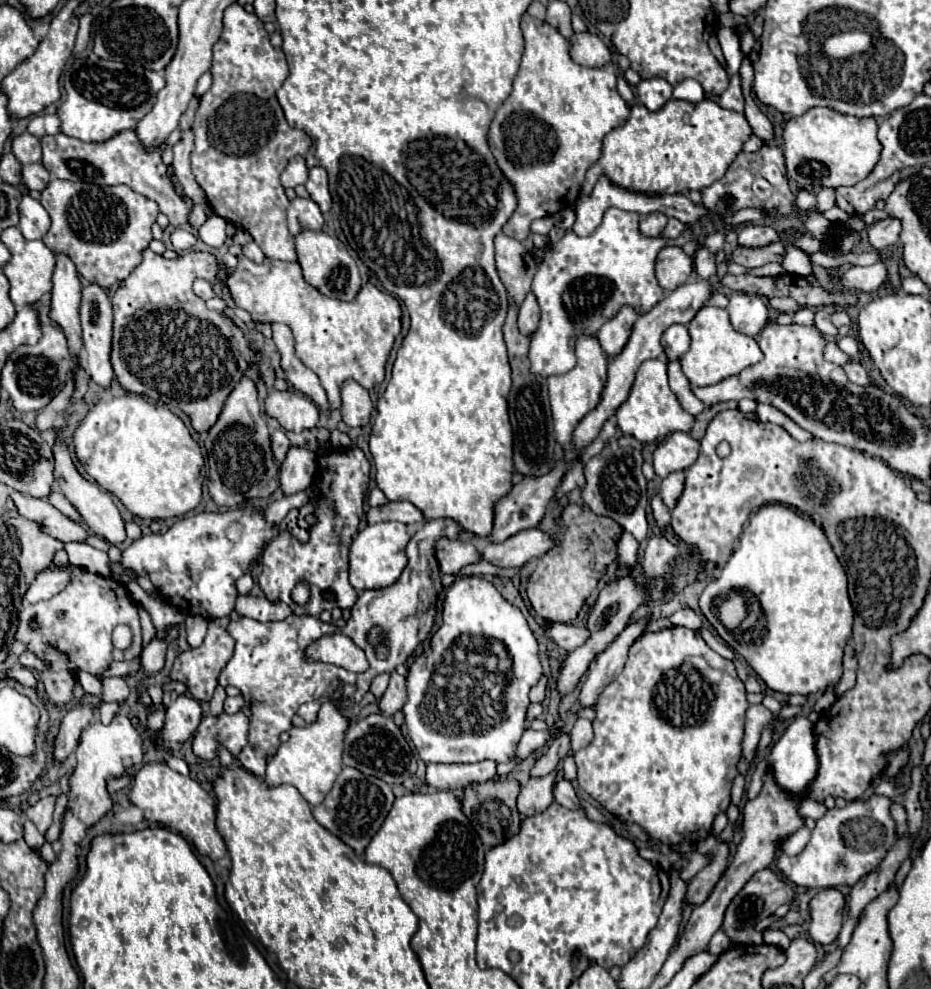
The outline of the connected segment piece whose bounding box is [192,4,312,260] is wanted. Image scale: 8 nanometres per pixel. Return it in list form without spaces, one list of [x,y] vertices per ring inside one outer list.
[[[230,4],[224,12],[222,38],[214,46],[214,62],[210,72],[212,86],[200,98],[196,120],[192,124],[192,132],[196,138],[196,146],[192,152],[192,172],[196,176],[196,182],[206,192],[208,204],[212,206],[214,214],[222,216],[236,228],[248,230],[260,244],[260,248],[264,248],[266,258],[296,260],[294,238],[286,228],[288,198],[280,184],[280,174],[292,156],[308,152],[312,140],[306,136],[306,132],[288,126],[284,112],[276,100],[276,90],[288,76],[284,52],[270,44],[270,36],[256,14],[246,12],[240,4]]]

